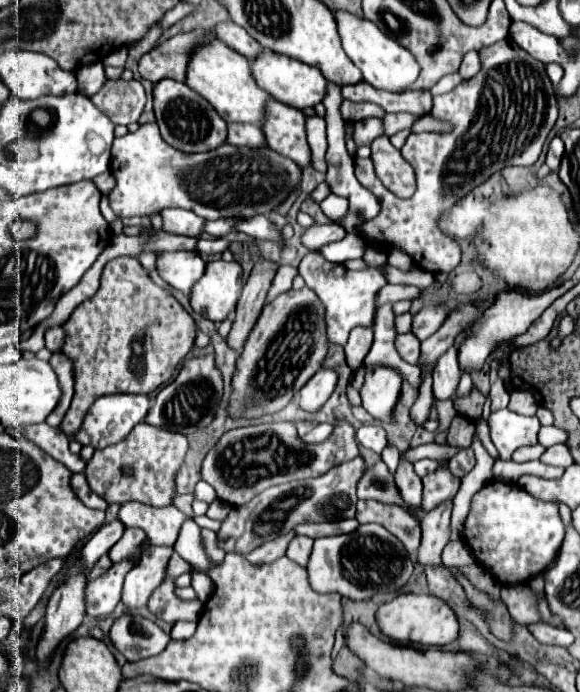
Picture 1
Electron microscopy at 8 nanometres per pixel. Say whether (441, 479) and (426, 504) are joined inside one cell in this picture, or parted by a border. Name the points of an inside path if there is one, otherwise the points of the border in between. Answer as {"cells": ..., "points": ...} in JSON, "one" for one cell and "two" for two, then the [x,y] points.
{"cells":"one","points":[[441,495]]}

